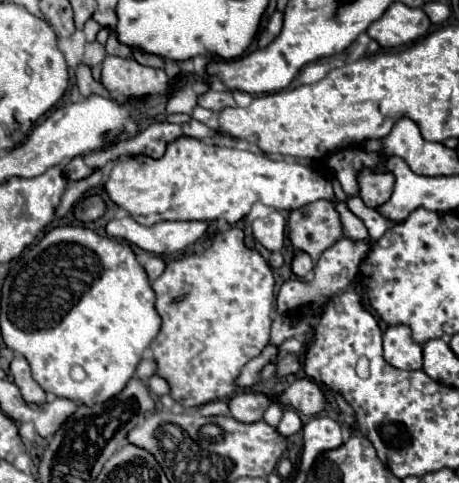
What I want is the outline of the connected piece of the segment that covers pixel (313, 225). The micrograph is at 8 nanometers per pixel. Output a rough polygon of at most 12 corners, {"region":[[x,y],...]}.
{"region":[[331,201],[289,215],[293,247],[317,261],[341,235]]}

